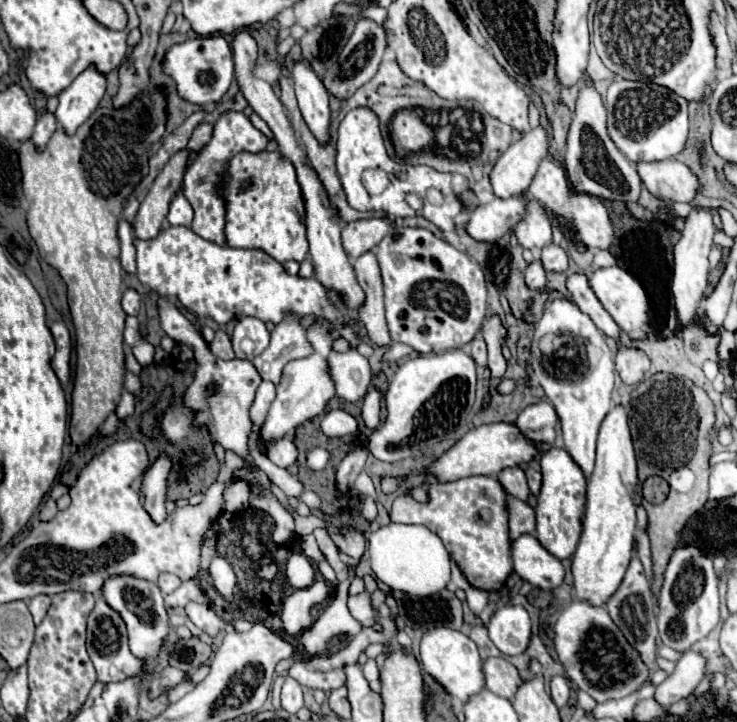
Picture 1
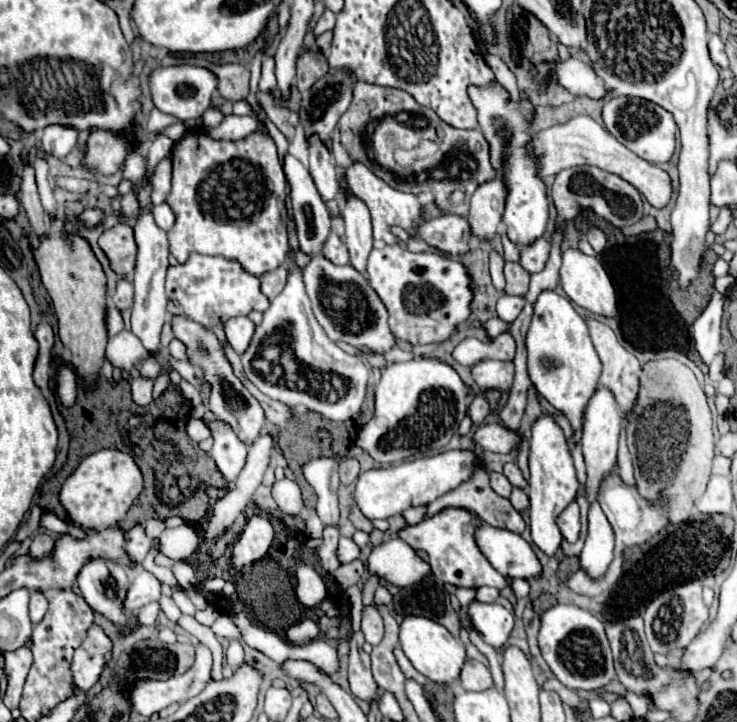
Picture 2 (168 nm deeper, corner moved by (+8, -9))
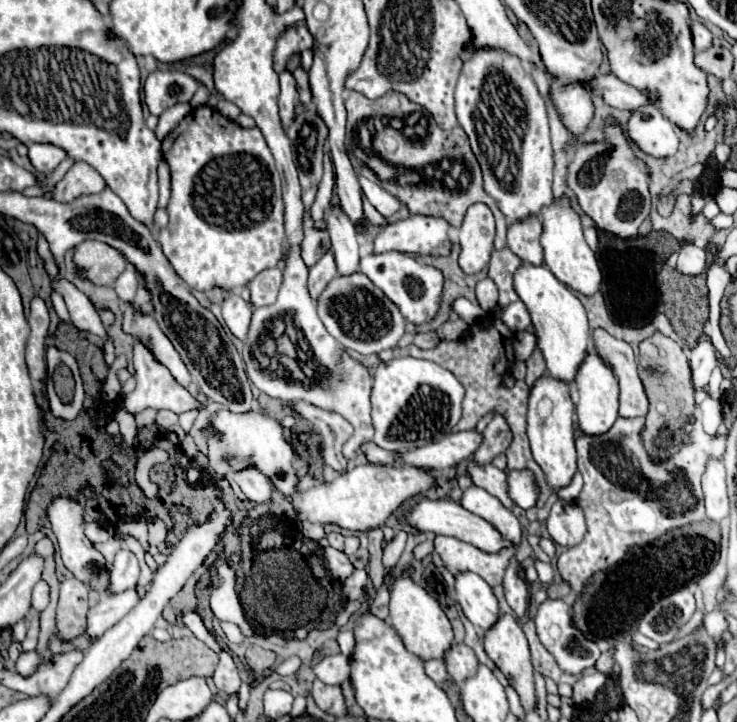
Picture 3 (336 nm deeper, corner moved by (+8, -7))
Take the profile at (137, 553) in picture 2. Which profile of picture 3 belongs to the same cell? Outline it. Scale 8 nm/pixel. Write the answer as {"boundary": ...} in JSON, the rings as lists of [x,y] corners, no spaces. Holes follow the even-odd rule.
{"boundary":[[[130,549],[118,551],[110,571],[110,591],[120,593],[128,587],[134,587],[138,583],[138,575],[140,575],[140,567],[136,555]]]}

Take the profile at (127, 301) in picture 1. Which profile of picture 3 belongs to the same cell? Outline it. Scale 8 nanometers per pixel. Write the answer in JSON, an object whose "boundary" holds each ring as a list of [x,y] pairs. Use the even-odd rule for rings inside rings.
{"boundary":[[[128,267],[114,283],[114,289],[118,293],[118,299],[122,303],[132,303],[134,299],[134,293],[136,293],[136,287],[138,287],[138,281],[136,281],[136,271],[132,267]]]}

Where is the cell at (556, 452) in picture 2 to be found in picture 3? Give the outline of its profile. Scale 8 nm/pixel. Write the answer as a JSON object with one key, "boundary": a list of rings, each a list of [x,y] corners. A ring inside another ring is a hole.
{"boundary":[[[548,375],[540,377],[530,389],[528,439],[530,439],[534,461],[542,467],[552,491],[560,491],[562,487],[568,487],[578,469],[572,417],[574,417],[574,403],[570,401],[570,387],[566,383],[556,383],[554,379],[548,379]]]}

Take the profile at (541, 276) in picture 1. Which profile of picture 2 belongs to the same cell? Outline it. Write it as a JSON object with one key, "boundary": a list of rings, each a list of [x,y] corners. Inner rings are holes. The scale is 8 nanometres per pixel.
{"boundary":[[[502,295],[502,297],[498,299],[498,303],[496,303],[496,313],[498,313],[498,317],[500,317],[502,321],[512,323],[512,321],[520,315],[520,311],[522,311],[524,305],[526,305],[526,299],[524,299],[524,297]]]}

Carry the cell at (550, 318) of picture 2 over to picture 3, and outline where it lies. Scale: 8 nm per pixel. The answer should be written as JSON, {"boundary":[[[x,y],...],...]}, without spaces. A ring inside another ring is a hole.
{"boundary":[[[524,263],[514,275],[514,289],[528,307],[528,313],[532,317],[532,325],[536,331],[536,345],[546,361],[546,373],[552,379],[572,383],[578,375],[580,365],[588,355],[590,345],[590,327],[586,309],[582,307],[578,297],[564,283],[560,283],[544,265],[534,267]]]}

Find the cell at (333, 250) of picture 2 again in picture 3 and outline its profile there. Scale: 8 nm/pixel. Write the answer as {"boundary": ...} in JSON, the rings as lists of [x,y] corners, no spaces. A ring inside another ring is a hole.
{"boundary":[[[326,251],[318,259],[318,263],[310,267],[310,279],[308,279],[310,295],[314,299],[318,299],[320,291],[324,291],[324,287],[328,285],[328,279],[332,279],[336,275],[338,275],[338,267],[336,267],[336,261],[334,261],[334,255],[332,255],[332,251]]]}

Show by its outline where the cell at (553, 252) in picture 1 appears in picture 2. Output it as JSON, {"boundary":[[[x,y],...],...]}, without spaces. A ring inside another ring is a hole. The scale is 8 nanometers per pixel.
{"boundary":[[[540,237],[532,245],[520,247],[520,265],[528,273],[538,273],[540,269],[544,269],[548,253],[550,253],[550,241],[546,237]]]}

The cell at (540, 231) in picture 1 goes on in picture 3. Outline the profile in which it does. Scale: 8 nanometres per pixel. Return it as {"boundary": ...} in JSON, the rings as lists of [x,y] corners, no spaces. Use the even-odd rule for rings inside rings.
{"boundary":[[[476,51],[470,61],[464,63],[456,85],[456,115],[458,123],[470,137],[472,151],[484,173],[484,189],[498,201],[500,211],[508,221],[524,221],[532,215],[540,217],[542,207],[552,205],[552,145],[548,131],[546,101],[536,89],[534,79],[524,71],[520,59],[506,51]]]}

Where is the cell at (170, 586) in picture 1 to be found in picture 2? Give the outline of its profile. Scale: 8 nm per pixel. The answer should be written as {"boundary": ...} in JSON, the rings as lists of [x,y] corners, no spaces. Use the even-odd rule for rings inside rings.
{"boundary":[[[142,569],[130,579],[130,589],[124,599],[124,611],[132,613],[150,601],[158,601],[160,595],[160,581],[150,571]]]}

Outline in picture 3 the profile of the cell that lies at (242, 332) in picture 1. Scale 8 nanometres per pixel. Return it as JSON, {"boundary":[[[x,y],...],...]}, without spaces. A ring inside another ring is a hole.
{"boundary":[[[230,293],[230,297],[224,299],[222,317],[224,317],[228,329],[232,331],[232,335],[244,341],[248,327],[250,327],[252,309],[246,305],[246,301],[238,293]]]}

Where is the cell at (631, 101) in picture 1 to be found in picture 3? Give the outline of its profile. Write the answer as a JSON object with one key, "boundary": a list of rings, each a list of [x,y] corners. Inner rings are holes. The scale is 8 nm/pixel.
{"boundary":[[[642,105],[630,111],[630,119],[624,127],[628,139],[650,157],[672,157],[678,149],[678,137],[674,125],[662,117],[654,105]]]}

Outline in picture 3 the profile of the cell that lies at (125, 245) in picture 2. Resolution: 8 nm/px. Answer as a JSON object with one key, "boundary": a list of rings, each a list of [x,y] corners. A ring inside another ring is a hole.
{"boundary":[[[84,241],[76,247],[74,261],[82,275],[96,285],[112,285],[120,273],[126,269],[126,257],[108,243]]]}

